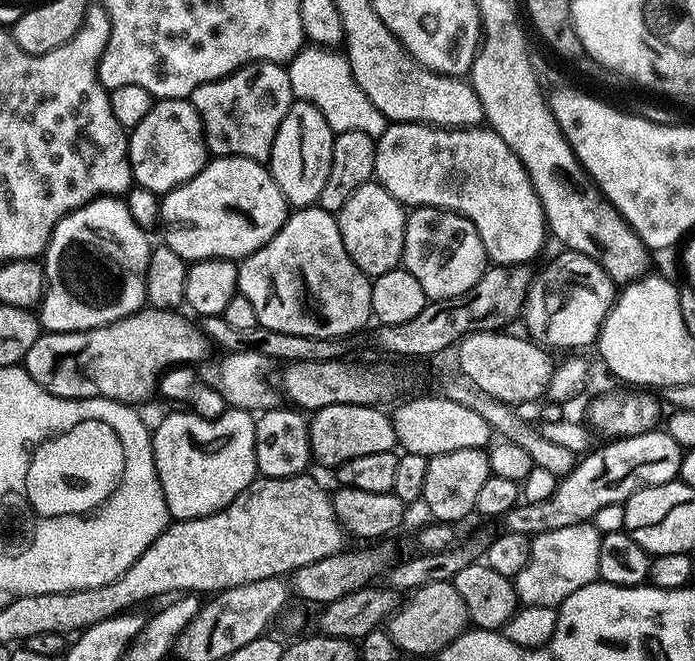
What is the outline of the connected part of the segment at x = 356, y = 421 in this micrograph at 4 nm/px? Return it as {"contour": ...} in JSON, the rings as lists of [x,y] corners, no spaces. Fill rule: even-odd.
{"contour":[[[331,404],[311,413],[308,437],[312,447],[312,460],[335,470],[350,458],[362,458],[362,454],[382,454],[397,447],[392,417],[387,411],[379,412],[367,404]]]}

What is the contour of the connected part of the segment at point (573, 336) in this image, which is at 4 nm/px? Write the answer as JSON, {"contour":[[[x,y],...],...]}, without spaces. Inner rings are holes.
{"contour":[[[560,250],[541,272],[533,275],[524,297],[522,321],[528,327],[527,335],[545,349],[584,350],[582,348],[587,344],[595,345],[600,326],[612,308],[613,299],[614,282],[599,259],[581,252]]]}

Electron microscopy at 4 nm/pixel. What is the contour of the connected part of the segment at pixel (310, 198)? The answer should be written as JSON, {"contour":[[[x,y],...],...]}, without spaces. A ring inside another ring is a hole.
{"contour":[[[296,100],[288,107],[286,118],[282,118],[276,137],[273,139],[272,150],[266,157],[266,167],[272,173],[278,190],[293,209],[306,208],[319,201],[322,186],[326,186],[326,174],[330,174],[333,139],[334,133],[330,122],[326,122],[318,106],[314,106],[309,100]]]}

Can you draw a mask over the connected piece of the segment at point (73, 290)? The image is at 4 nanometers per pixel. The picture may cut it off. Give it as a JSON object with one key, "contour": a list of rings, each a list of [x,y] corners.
{"contour":[[[97,197],[89,201],[81,208],[75,208],[70,214],[66,214],[54,226],[52,237],[47,248],[42,253],[42,263],[44,266],[44,296],[38,305],[38,319],[41,329],[44,332],[85,332],[91,328],[101,328],[107,324],[118,322],[127,316],[133,316],[141,311],[146,304],[146,270],[148,269],[148,259],[152,253],[153,245],[148,244],[149,233],[130,218],[130,210],[123,199],[115,197]]]}

